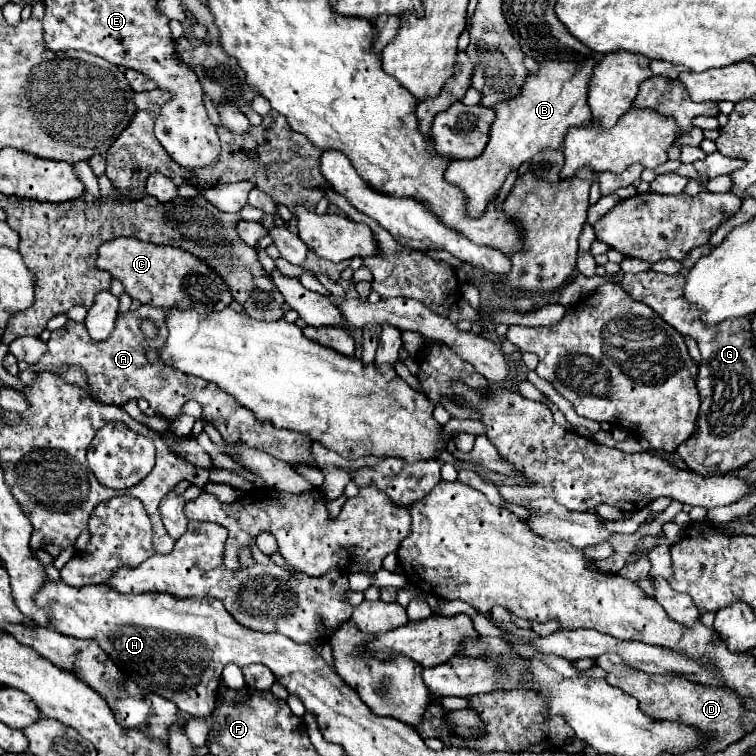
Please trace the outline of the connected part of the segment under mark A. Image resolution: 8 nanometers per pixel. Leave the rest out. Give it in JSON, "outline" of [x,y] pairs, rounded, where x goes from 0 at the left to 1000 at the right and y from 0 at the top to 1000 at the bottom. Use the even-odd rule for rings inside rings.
{"outline":[[[185,405],[180,413],[156,415],[151,439],[135,452],[122,450],[116,444],[116,437],[114,437],[111,429],[90,423],[85,434],[71,437],[66,442],[66,450],[61,452],[63,455],[63,468],[58,471],[58,476],[53,476],[45,484],[45,489],[56,492],[56,489],[74,489],[74,487],[79,489],[79,487],[90,487],[90,484],[106,484],[106,487],[114,489],[122,524],[127,524],[130,532],[164,537],[175,526],[193,526],[198,540],[209,550],[222,553],[222,556],[233,553],[238,548],[241,537],[249,529],[259,529],[267,537],[265,556],[280,561],[302,587],[317,585],[317,587],[349,595],[352,601],[357,601],[368,608],[376,608],[381,614],[421,619],[421,614],[418,614],[418,608],[413,606],[413,598],[410,598],[413,579],[407,579],[405,574],[386,571],[386,569],[368,569],[354,556],[341,556],[328,540],[317,537],[304,521],[291,516],[286,508],[272,505],[262,497],[241,495],[233,487],[220,484],[212,474],[204,481],[196,479],[193,460],[198,458],[204,463],[212,463],[220,455],[222,434],[220,434],[220,421],[217,418],[220,418],[220,410],[201,407],[201,405]],[[193,421],[204,423],[209,429],[212,442],[209,442],[206,450],[196,450],[185,439],[185,426],[193,423]]]}

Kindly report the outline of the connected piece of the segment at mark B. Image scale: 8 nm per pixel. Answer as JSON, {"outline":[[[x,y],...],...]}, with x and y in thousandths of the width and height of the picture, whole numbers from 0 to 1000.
{"outline":[[[717,79],[709,95],[698,95],[685,127],[653,140],[656,159],[648,169],[643,198],[624,212],[601,212],[587,230],[593,241],[614,251],[622,286],[635,286],[643,278],[646,265],[661,251],[669,233],[690,214],[701,214],[720,196],[743,196],[751,169],[780,161],[783,148],[775,130],[786,85],[788,79],[772,79],[767,85]]]}

